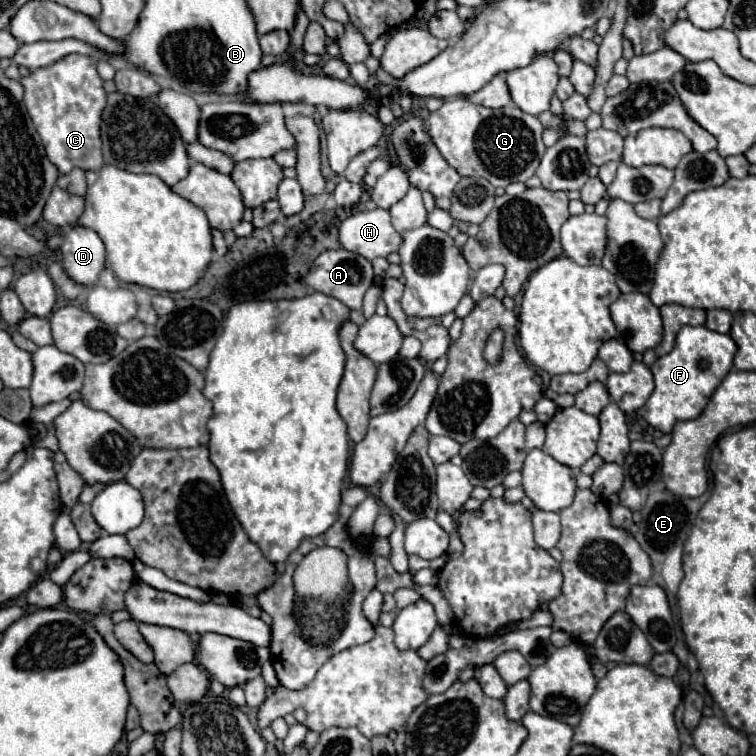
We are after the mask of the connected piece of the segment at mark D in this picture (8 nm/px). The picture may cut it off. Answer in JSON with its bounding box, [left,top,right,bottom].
[60,228,106,286]

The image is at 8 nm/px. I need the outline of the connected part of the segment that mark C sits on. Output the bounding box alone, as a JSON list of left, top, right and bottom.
[20,54,106,174]

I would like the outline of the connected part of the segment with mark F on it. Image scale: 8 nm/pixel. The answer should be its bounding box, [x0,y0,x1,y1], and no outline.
[640,326,738,434]

